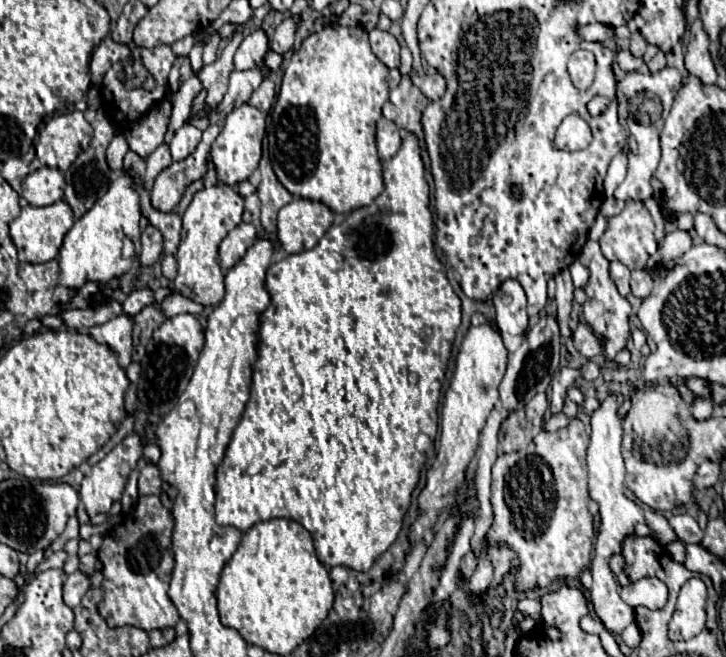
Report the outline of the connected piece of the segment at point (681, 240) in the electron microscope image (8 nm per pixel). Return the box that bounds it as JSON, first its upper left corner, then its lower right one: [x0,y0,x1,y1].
[659,230,691,262]

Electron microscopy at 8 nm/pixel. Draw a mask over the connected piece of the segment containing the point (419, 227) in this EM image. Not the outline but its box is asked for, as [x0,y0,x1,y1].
[215,134,461,572]

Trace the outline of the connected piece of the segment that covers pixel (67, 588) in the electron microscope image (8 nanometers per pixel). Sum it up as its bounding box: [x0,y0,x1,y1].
[63,570,91,608]

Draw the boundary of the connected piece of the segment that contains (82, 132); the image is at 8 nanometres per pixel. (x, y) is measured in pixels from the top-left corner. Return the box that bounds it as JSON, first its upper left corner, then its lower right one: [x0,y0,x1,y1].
[35,110,93,170]

